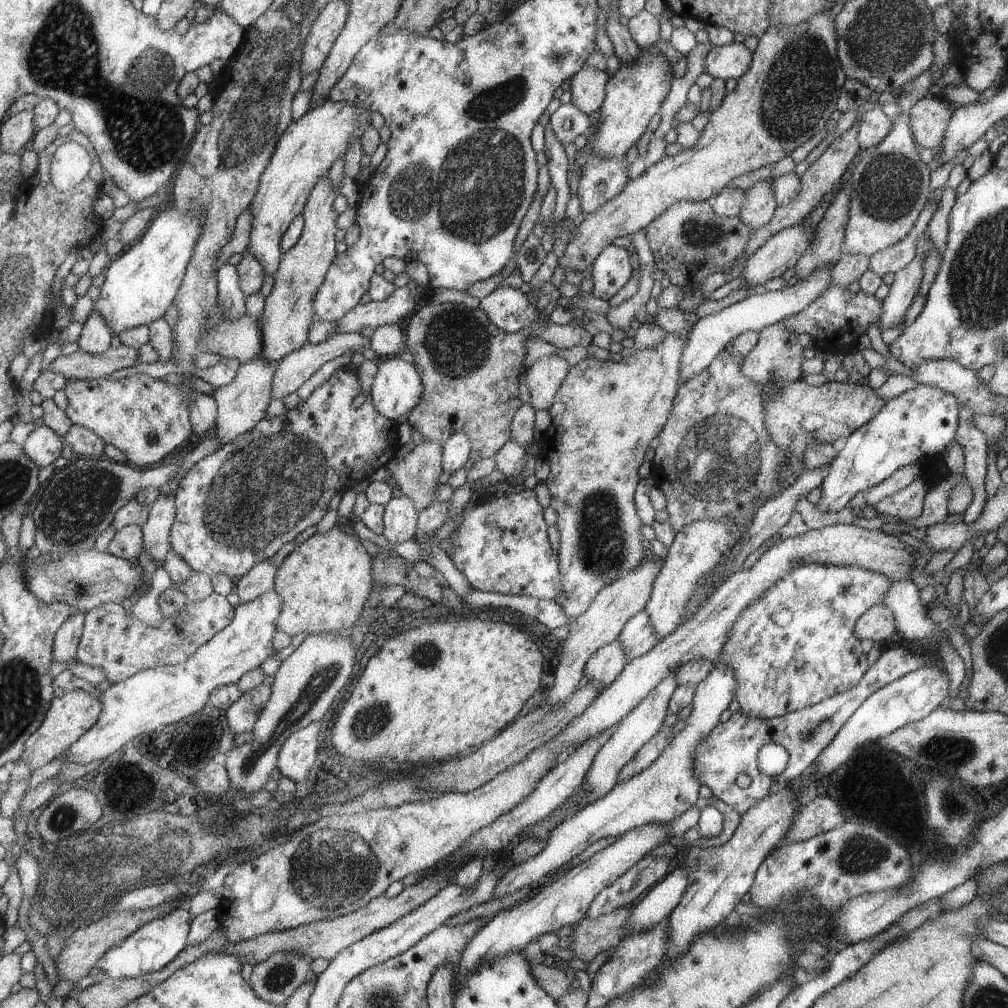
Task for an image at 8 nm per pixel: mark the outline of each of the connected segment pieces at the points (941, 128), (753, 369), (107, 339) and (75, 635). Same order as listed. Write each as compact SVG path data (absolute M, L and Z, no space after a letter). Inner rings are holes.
M934 96L922 98L912 109L913 135L919 146L936 150L945 139L953 113L948 102Z
M780 322L769 325L759 333L759 342L744 358L741 372L760 388L761 398L764 401L770 401L780 394L787 385L794 383L794 380L800 381L802 358L804 358L804 350L798 344L796 334L788 331Z
M92 310L83 324L77 343L83 352L98 355L111 348L112 338L113 333L106 320L97 311Z
M79 613L70 616L65 625L57 631L57 641L54 642L54 661L66 665L75 663L75 655L80 636L83 634L85 614Z

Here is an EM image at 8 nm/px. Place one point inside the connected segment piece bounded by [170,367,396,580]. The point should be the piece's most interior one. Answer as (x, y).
(237, 507)

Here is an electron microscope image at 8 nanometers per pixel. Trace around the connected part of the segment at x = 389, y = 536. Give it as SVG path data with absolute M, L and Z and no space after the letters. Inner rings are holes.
M404 494L392 498L385 505L383 535L388 542L388 546L384 548L388 553L394 553L394 545L414 538L418 516L419 512L413 501Z

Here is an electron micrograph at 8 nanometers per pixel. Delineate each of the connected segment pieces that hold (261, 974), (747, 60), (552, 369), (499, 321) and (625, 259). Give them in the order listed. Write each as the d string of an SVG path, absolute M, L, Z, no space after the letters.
M277 953L254 966L248 984L253 992L274 1005L285 1005L311 977L313 961L297 953Z
M743 43L714 45L705 59L705 73L724 82L730 79L738 81L750 69L752 60L753 54Z
M563 357L540 358L524 376L524 394L534 411L549 411L572 367Z
M500 286L480 300L479 309L506 333L516 333L539 320L540 310L530 304L527 294L510 286Z
M609 245L592 265L594 296L609 302L635 270L635 257L630 256L627 248Z

